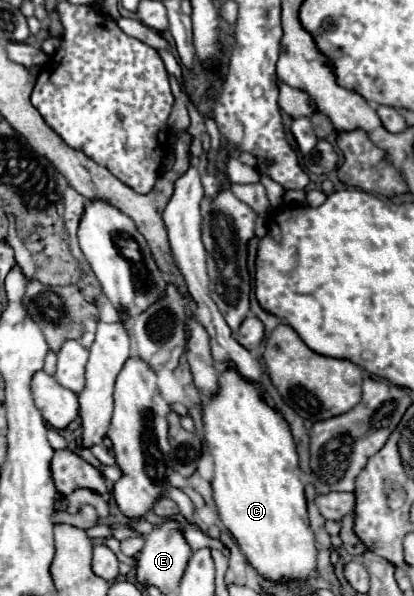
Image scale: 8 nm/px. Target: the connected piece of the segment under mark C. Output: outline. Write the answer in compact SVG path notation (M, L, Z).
M234 363L218 375L218 389L202 403L204 439L214 459L212 491L218 515L226 529L236 537L248 563L268 579L306 579L316 575L316 545L308 523L304 483L300 481L298 453L288 421L278 409L272 409L264 397L258 381L246 379L238 373Z

